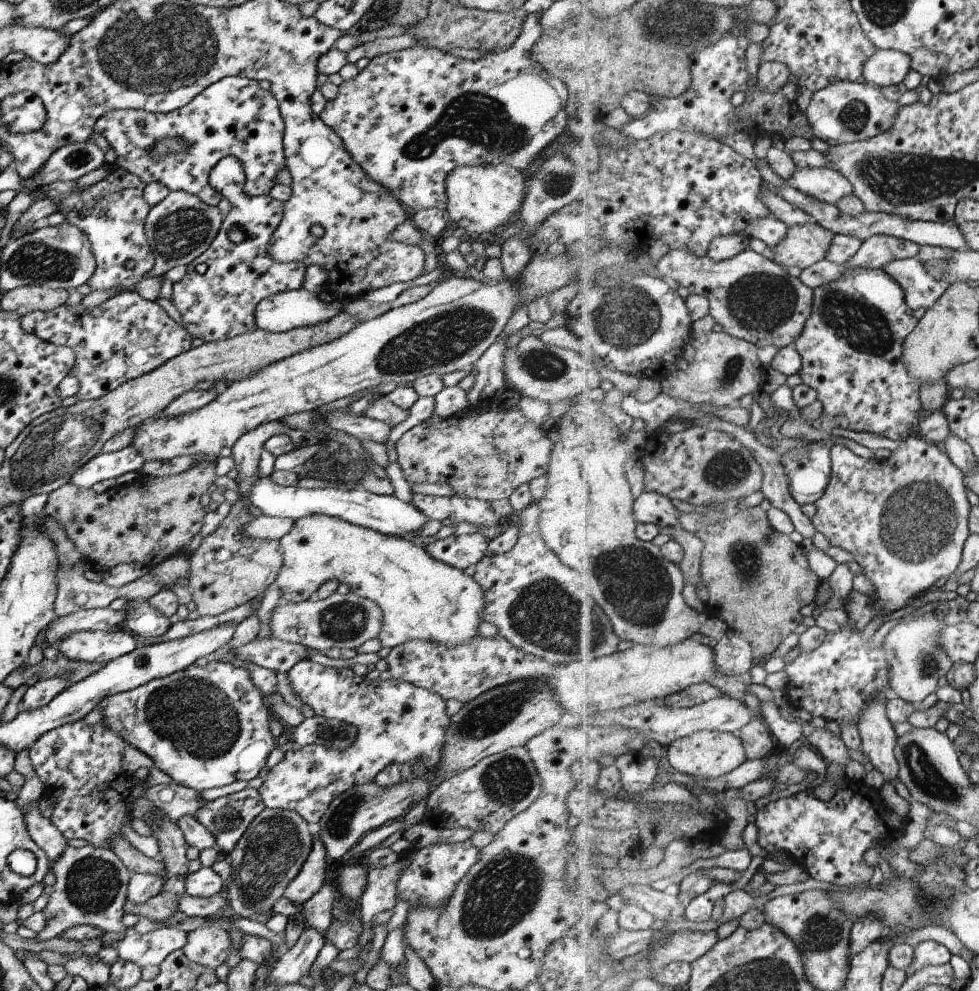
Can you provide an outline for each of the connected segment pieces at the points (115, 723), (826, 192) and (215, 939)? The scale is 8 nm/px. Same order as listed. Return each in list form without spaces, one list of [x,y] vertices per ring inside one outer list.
[[[211,661],[203,668],[190,665],[133,690],[107,696],[96,707],[101,710],[103,724],[121,736],[127,745],[145,754],[176,784],[201,792],[257,777],[269,753],[278,747],[268,729],[272,716],[263,700],[245,668]]]
[[[796,167],[787,183],[822,202],[838,206],[844,196],[854,194],[851,181],[835,169],[827,167]]]
[[[203,926],[186,934],[183,955],[190,962],[211,970],[225,963],[231,948],[228,933],[214,926]]]

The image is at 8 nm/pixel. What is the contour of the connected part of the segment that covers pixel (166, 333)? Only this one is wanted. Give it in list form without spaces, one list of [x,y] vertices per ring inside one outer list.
[[[122,292],[113,298],[93,306],[91,309],[83,310],[79,303],[77,306],[62,305],[59,308],[47,312],[33,311],[19,317],[19,324],[23,332],[35,334],[37,338],[48,341],[53,345],[68,347],[75,354],[75,366],[69,370],[68,376],[73,376],[79,382],[79,390],[73,394],[77,400],[97,399],[107,392],[115,390],[126,381],[148,374],[161,367],[171,358],[187,352],[191,348],[191,339],[187,330],[180,324],[176,324],[167,316],[163,308],[155,302],[144,300],[136,292]]]

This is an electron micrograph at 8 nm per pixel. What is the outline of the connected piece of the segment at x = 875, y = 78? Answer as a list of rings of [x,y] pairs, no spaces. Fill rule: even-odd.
[[[879,49],[865,62],[865,82],[873,82],[876,86],[901,84],[912,69],[912,62],[913,58],[900,50]]]

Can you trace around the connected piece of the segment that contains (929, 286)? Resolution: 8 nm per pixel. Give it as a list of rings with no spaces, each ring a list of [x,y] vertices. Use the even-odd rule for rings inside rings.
[[[917,257],[895,260],[884,270],[904,289],[908,306],[929,310],[950,287],[947,280],[937,281]]]

